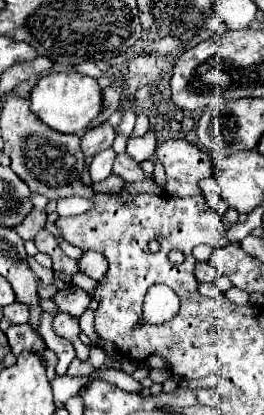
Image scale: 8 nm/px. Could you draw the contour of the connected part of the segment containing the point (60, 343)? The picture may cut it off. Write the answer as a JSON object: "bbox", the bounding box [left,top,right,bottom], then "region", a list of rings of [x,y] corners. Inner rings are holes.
{"bbox":[41,314,75,376],"region":[[[43,314],[43,316],[41,316],[41,336],[43,336],[47,348],[57,354],[59,364],[57,364],[55,372],[57,372],[57,376],[63,376],[63,374],[67,372],[67,366],[69,366],[71,360],[75,358],[75,348],[73,348],[73,344],[71,344],[69,340],[65,340],[65,338],[53,334],[51,320],[53,320],[51,314]]]}

